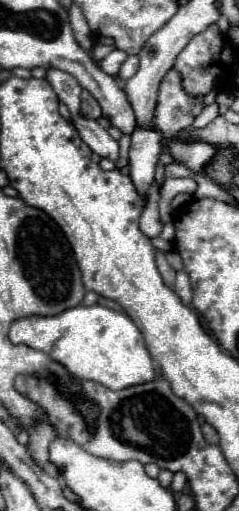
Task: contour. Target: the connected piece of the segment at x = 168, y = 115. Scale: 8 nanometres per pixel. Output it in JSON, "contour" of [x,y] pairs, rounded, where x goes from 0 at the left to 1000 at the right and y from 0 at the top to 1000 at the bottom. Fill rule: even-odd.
{"contour":[[[728,143],[728,151],[678,155],[644,249],[695,268],[728,268],[745,256],[795,249],[845,213],[854,205],[837,202],[837,194],[778,186],[753,166],[753,147]]]}

